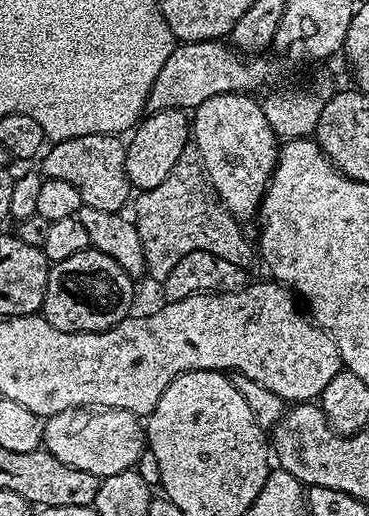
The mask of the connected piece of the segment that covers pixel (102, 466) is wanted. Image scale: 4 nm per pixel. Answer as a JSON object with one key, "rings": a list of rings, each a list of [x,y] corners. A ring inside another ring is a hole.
{"rings":[[[73,407],[71,411],[56,413],[43,422],[42,447],[52,453],[56,461],[64,461],[64,465],[105,477],[137,468],[138,458],[147,450],[148,444],[143,420],[131,411],[115,407]]]}

